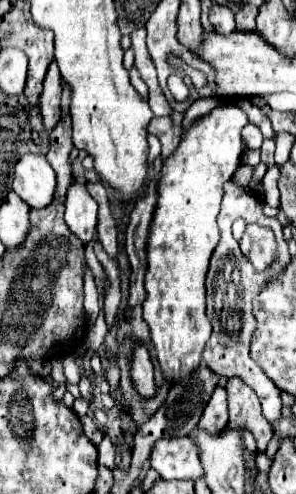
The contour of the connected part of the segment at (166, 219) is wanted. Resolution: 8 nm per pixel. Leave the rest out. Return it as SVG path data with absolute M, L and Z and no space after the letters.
M222 105L212 109L208 115L198 119L182 135L178 149L164 161L164 167L158 179L158 207L154 211L148 247L146 247L148 271L144 281L146 301L142 307L144 307L144 321L150 327L150 337L158 353L160 369L170 383L176 383L198 369L206 341L210 339L210 333L212 333L212 325L206 317L204 279L206 279L210 255L220 241L220 229L218 229L216 217L224 195L222 187L226 181L232 179L232 175L240 167L240 155L242 155L240 131L246 123L248 123L246 113L236 105Z

